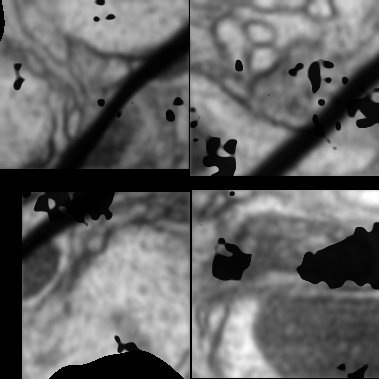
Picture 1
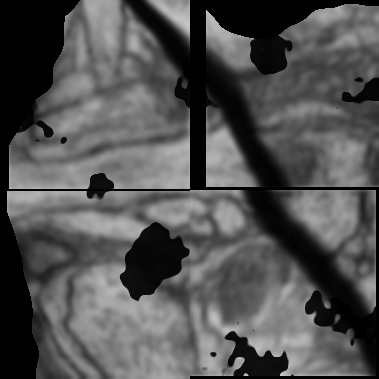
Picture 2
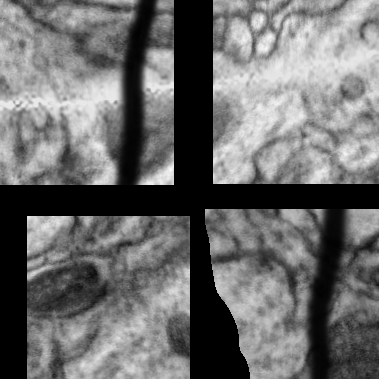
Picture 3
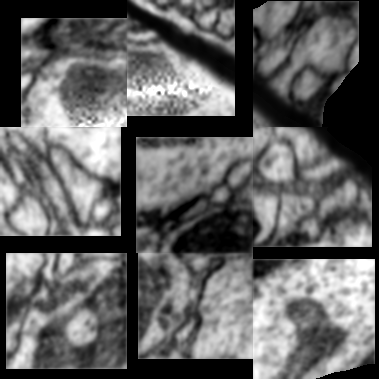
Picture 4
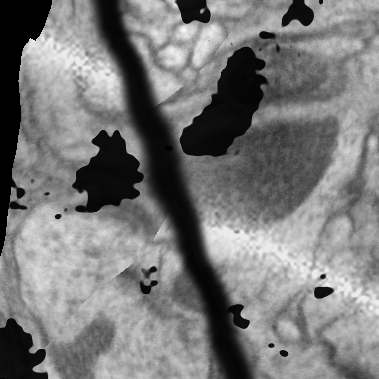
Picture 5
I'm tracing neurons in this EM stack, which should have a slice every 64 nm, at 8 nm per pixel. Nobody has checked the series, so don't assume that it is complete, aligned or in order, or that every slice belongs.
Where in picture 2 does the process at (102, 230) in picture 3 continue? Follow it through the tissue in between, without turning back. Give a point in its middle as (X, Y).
(200, 227)

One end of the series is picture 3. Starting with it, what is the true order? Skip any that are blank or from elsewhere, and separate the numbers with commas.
3, 5, 4, 1, 2

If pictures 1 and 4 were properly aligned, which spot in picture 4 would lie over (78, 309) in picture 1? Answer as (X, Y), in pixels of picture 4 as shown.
(267, 293)

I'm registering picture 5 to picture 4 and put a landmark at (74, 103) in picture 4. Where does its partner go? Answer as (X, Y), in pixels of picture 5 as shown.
(318, 169)

